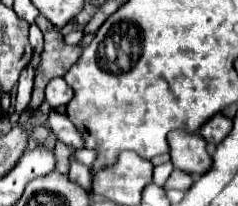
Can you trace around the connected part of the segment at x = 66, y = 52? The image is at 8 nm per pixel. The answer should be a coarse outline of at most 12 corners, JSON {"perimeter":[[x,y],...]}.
{"perimeter":[[46,17],[42,61],[36,69],[32,109],[44,101],[46,83],[64,77],[82,53],[66,45]]}

